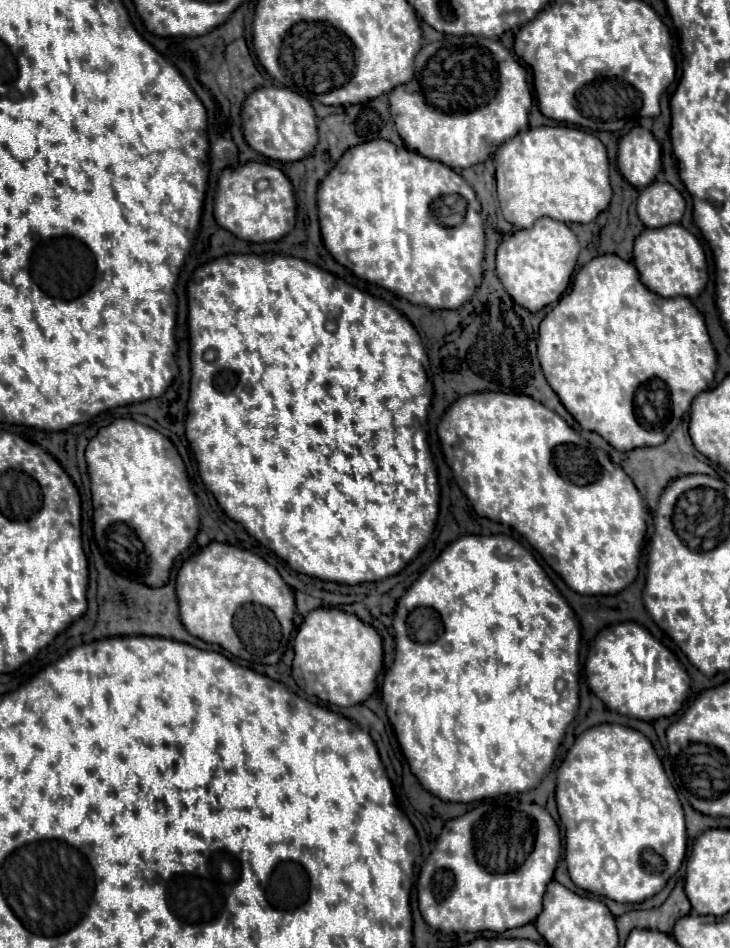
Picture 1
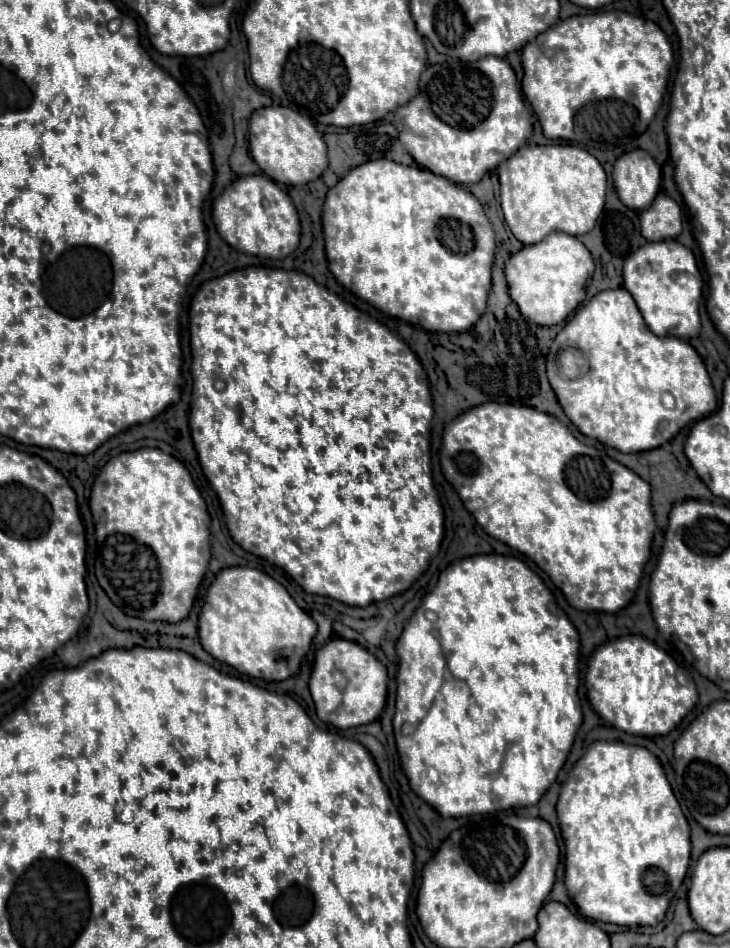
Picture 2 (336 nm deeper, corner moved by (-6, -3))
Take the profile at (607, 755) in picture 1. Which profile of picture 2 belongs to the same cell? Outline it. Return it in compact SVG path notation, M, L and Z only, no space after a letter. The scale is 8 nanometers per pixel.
M594 743L572 767L556 805L564 847L564 885L578 911L612 925L656 925L664 919L672 895L680 889L691 860L690 827L658 759L644 747Z

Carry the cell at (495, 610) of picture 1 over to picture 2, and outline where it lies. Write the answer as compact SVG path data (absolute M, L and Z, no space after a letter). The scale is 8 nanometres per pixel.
M474 555L474 557L466 557L466 559L460 559L456 563L452 563L448 569L444 569L438 577L438 583L434 587L434 591L430 595L424 597L422 605L414 611L414 615L410 617L408 625L404 627L398 643L396 643L396 655L400 659L400 665L398 665L398 675L396 675L396 683L398 683L398 693L396 693L396 715L394 715L394 737L396 737L396 747L398 747L398 755L402 759L402 767L404 767L404 773L410 781L410 787L412 791L422 797L430 807L434 807L442 817L468 817L468 815L482 815L482 813L496 813L496 811L504 811L504 809L512 809L512 807L530 807L530 805L536 805L540 801L540 797L544 795L544 791L556 781L556 775L560 771L560 767L564 765L566 761L566 755L570 753L570 747L574 743L574 735L582 723L582 711L580 711L580 703L578 703L578 647L580 647L580 641L578 641L578 631L576 627L568 621L566 613L564 611L556 611L556 613L550 613L548 611L548 603L552 601L552 593L546 589L546 585L542 583L542 579L520 559L516 557L504 557L504 555Z

